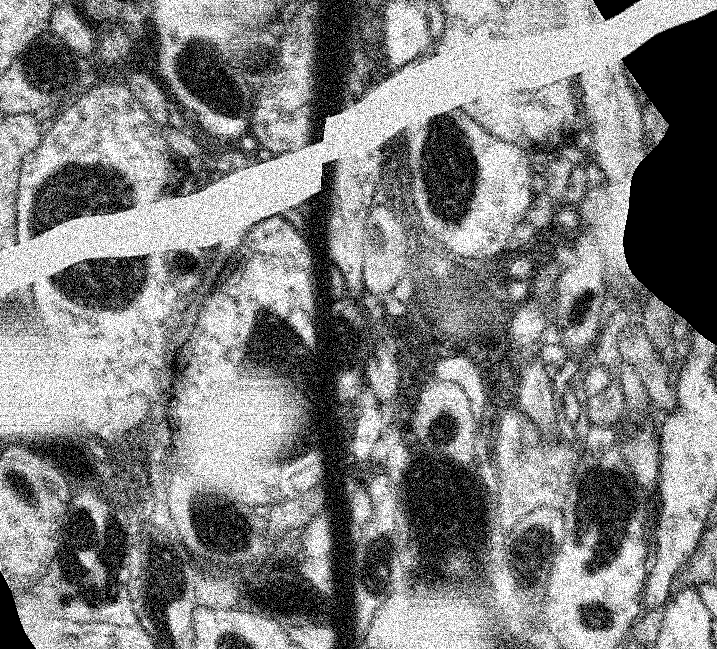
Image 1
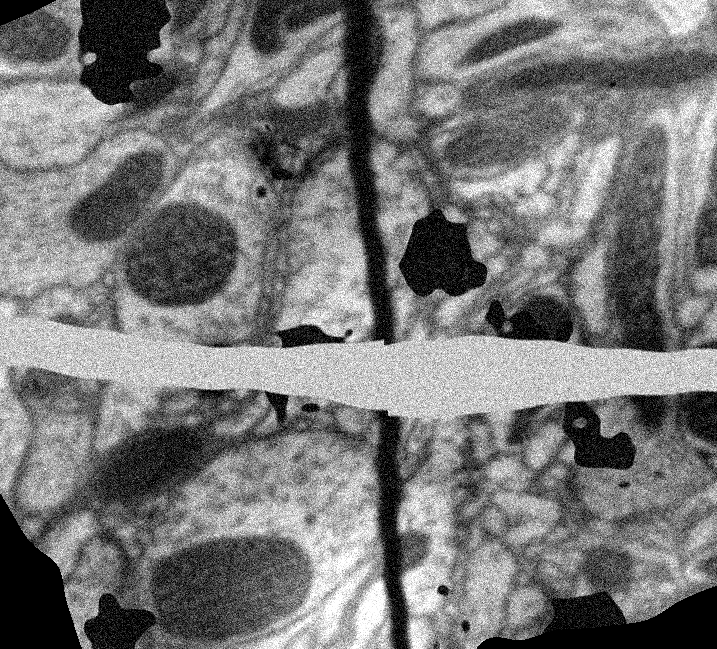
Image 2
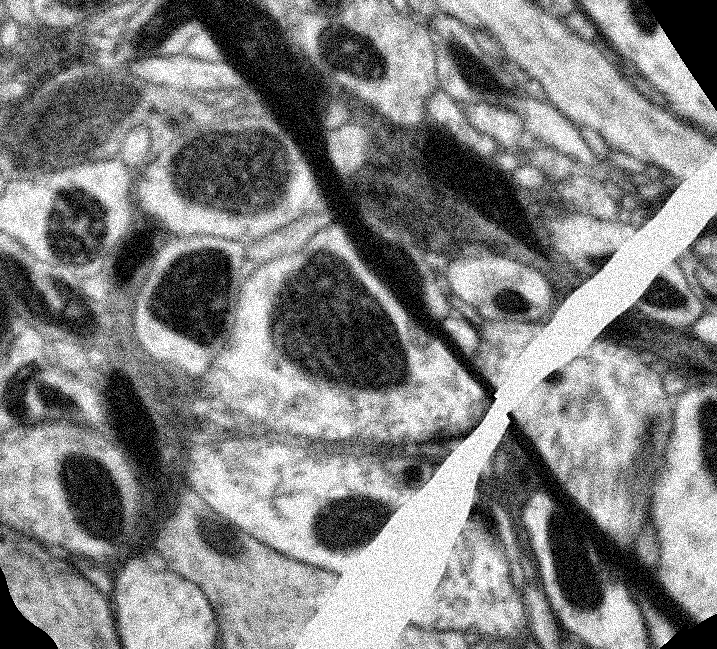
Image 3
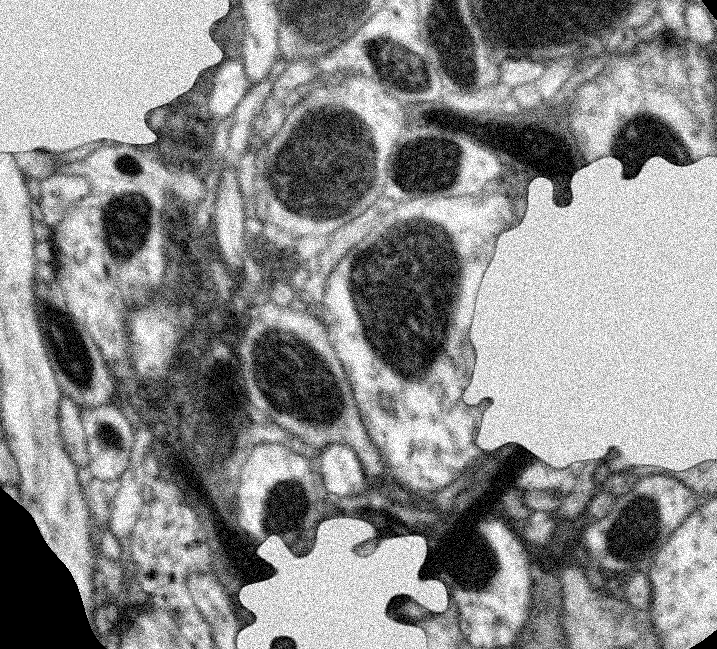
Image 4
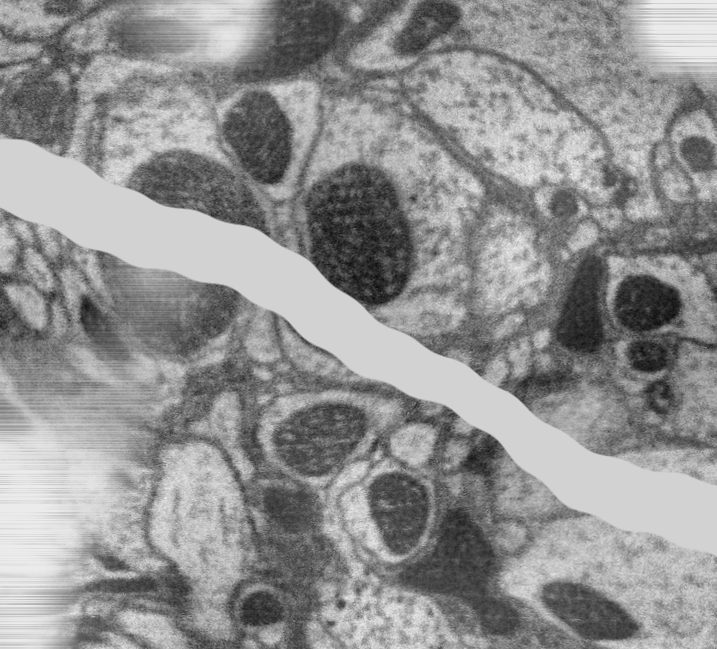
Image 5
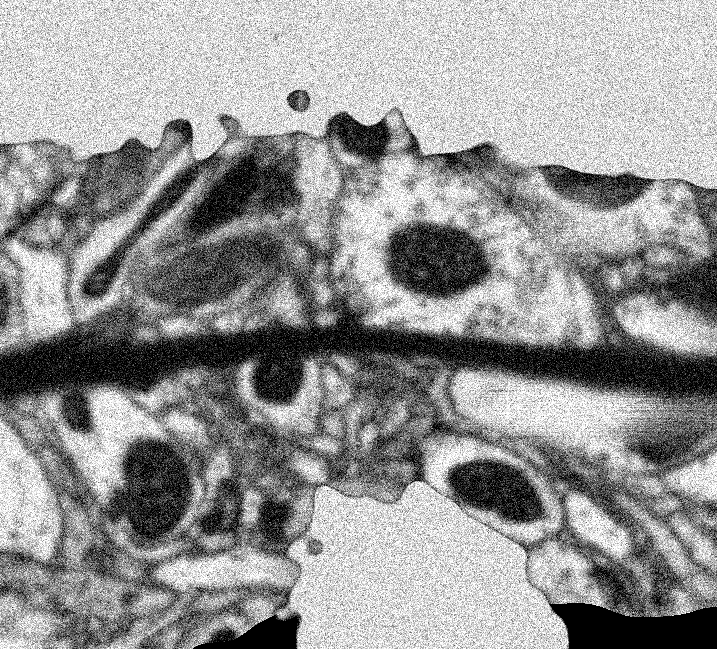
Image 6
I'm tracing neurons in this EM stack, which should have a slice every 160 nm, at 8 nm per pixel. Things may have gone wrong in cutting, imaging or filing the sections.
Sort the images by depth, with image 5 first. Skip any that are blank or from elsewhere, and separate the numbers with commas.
5, 4, 3, 1, 6, 2

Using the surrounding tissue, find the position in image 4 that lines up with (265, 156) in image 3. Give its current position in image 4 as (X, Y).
(304, 179)

